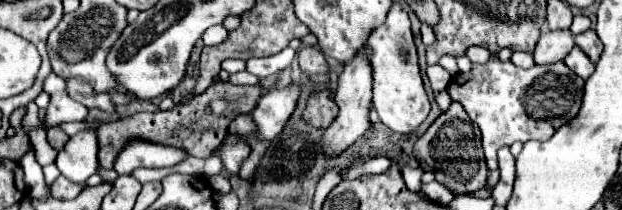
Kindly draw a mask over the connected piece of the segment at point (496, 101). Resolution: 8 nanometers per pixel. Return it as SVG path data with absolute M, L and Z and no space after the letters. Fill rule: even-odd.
M496 54L486 64L472 64L470 72L458 72L448 88L452 100L460 102L468 116L482 132L486 164L496 170L496 152L502 146L528 140L548 140L562 124L572 120L582 104L584 80L578 78L564 62L554 66L532 66L528 70L502 62Z

